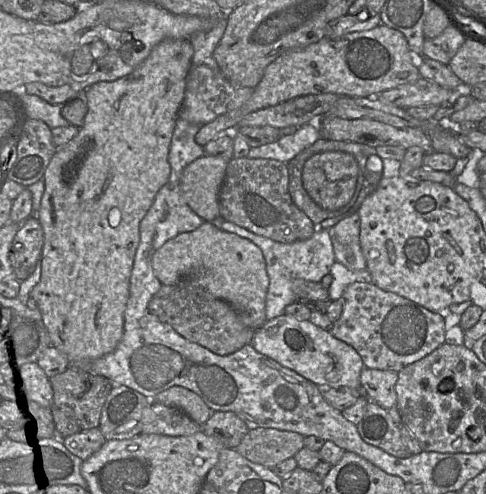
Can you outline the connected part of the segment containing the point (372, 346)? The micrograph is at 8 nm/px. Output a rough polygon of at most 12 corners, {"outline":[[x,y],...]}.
{"outline":[[372,282],[350,284],[331,333],[399,372],[445,343],[445,321]]}

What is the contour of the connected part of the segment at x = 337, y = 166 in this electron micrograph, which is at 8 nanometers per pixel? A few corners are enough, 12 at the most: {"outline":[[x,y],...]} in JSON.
{"outline":[[326,151],[302,180],[323,209],[349,203],[359,175],[349,153]]}

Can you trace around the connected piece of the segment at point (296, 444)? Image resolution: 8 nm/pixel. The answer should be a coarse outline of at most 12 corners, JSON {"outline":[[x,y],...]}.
{"outline":[[249,430],[236,451],[266,468],[292,458],[305,436]]}

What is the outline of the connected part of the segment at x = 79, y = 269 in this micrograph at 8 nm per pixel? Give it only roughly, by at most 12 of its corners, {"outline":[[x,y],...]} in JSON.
{"outline":[[167,39],[82,94],[37,212],[71,365],[124,334],[140,222],[192,66]]}

